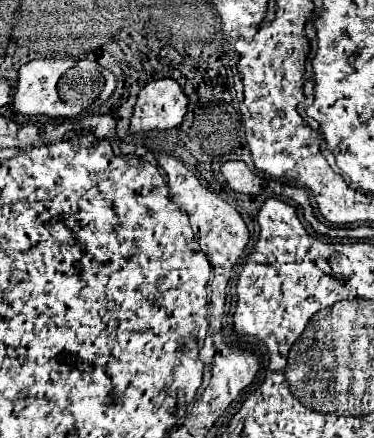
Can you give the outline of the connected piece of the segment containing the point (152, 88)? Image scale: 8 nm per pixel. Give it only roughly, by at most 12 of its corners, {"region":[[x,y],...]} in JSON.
{"region":[[173,79],[145,85],[129,133],[177,127],[185,93]]}

